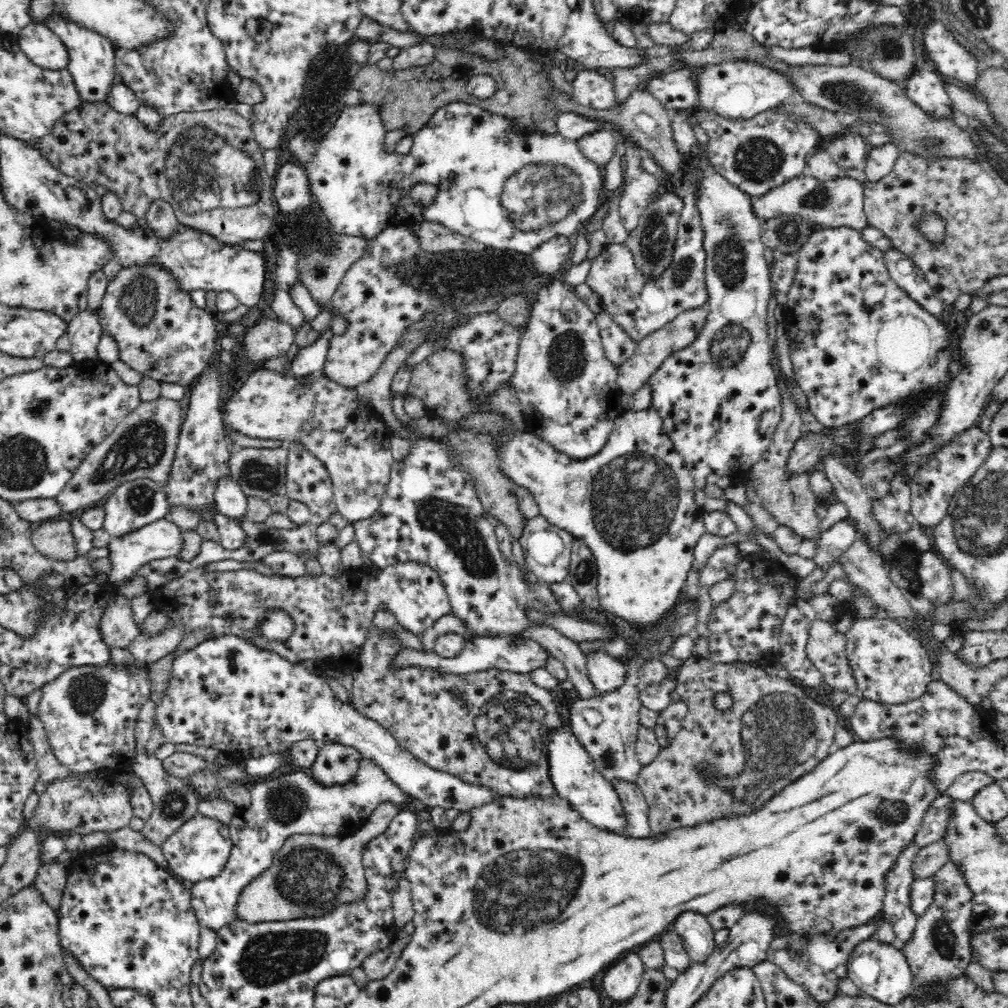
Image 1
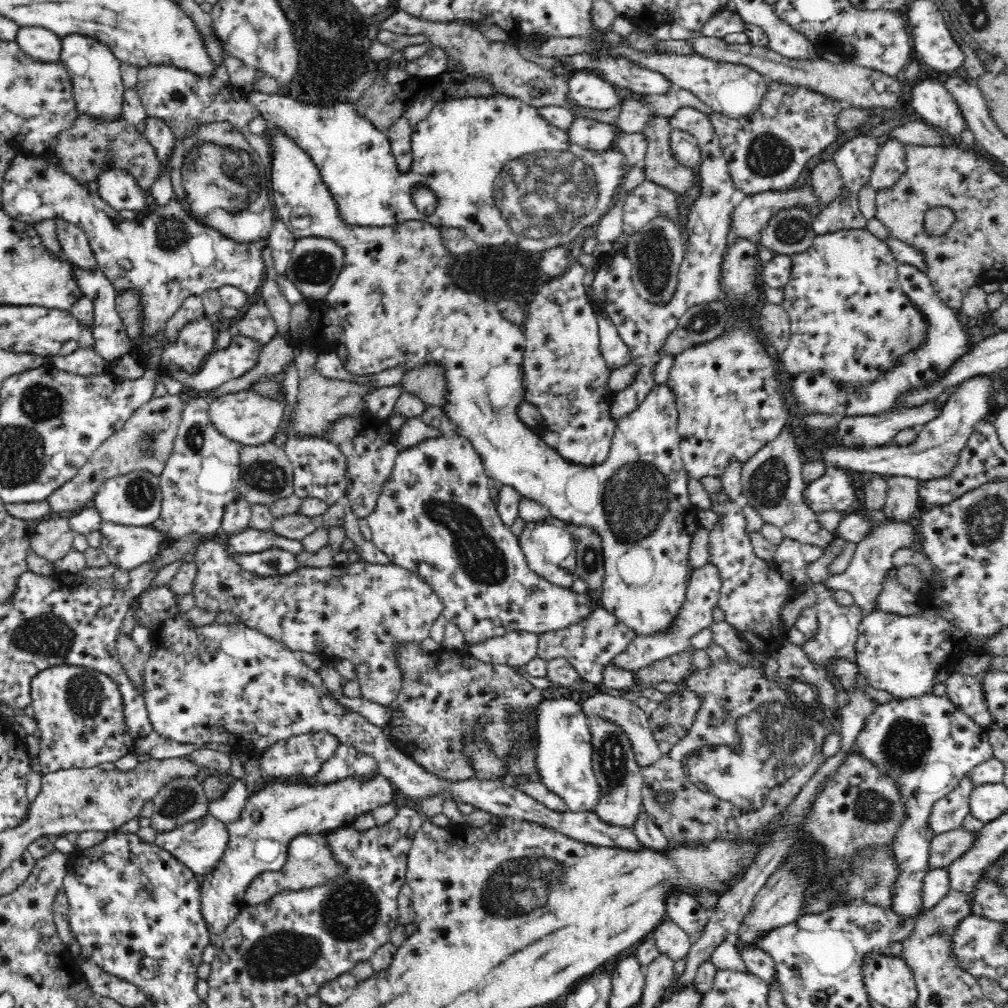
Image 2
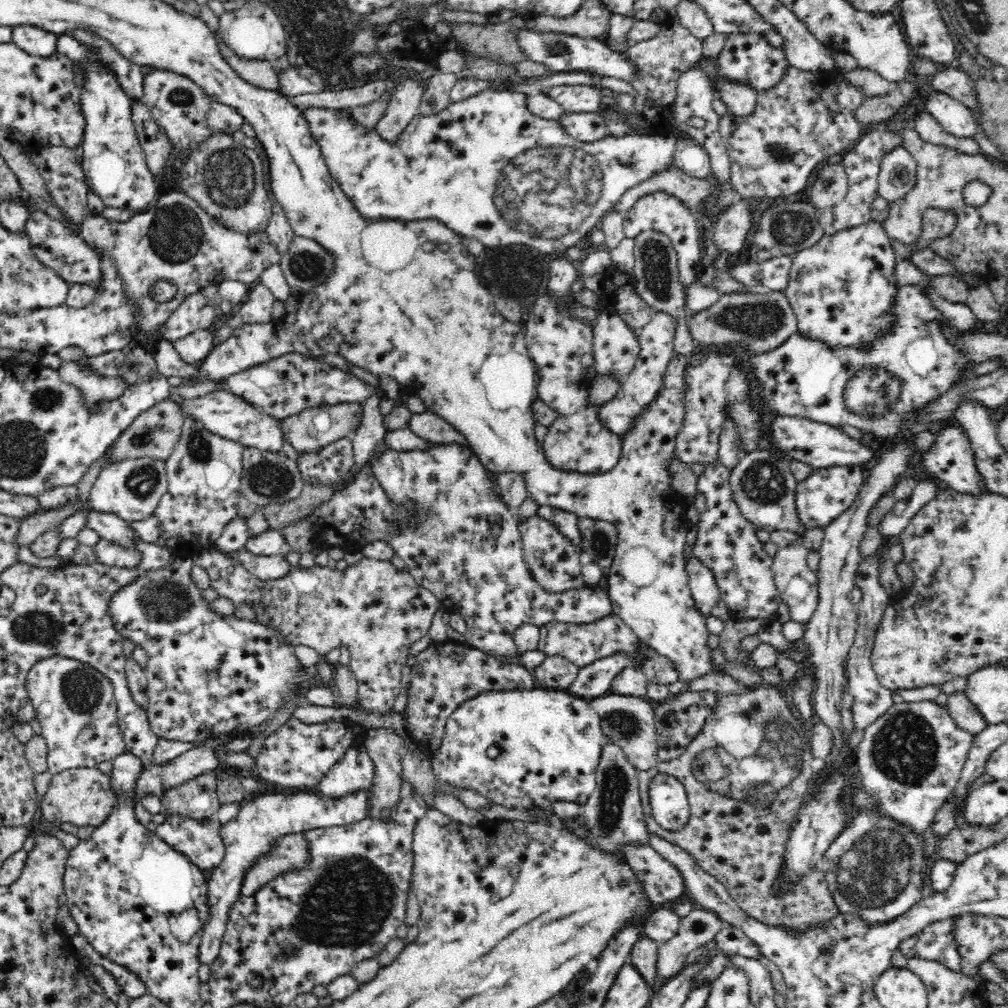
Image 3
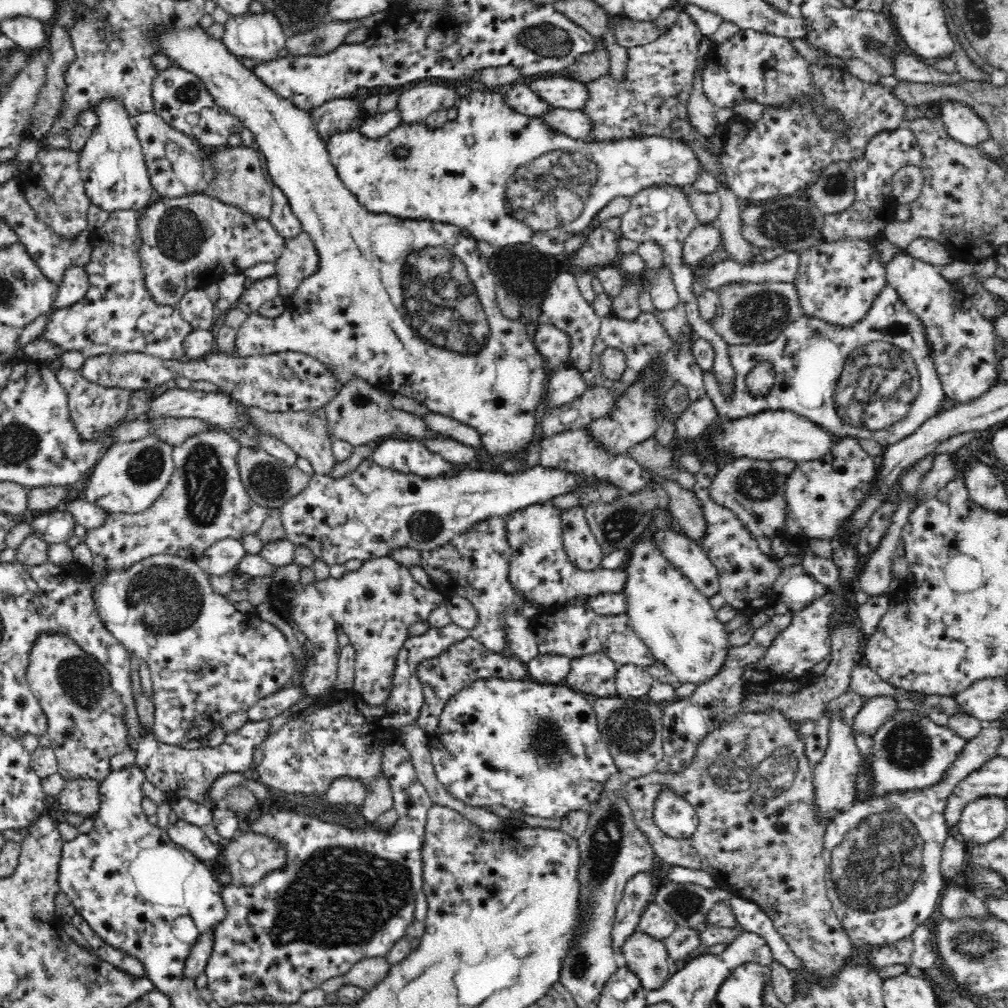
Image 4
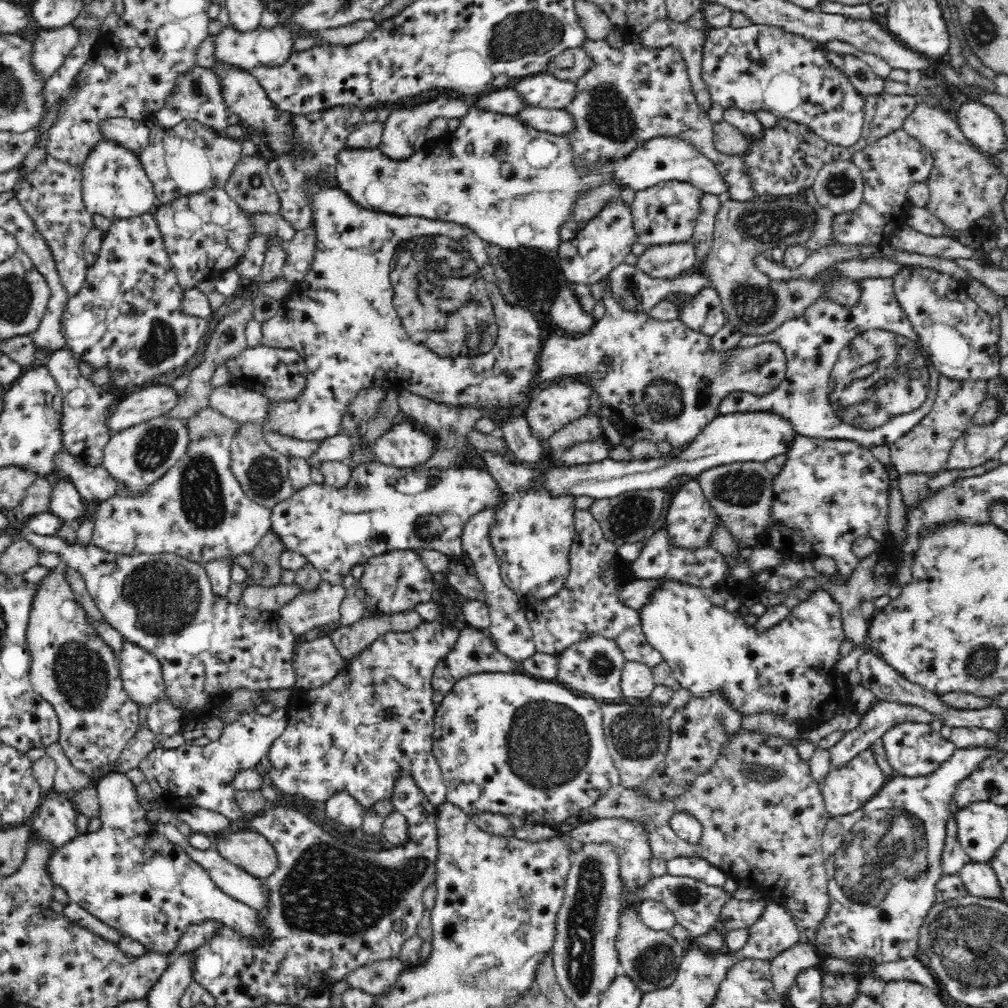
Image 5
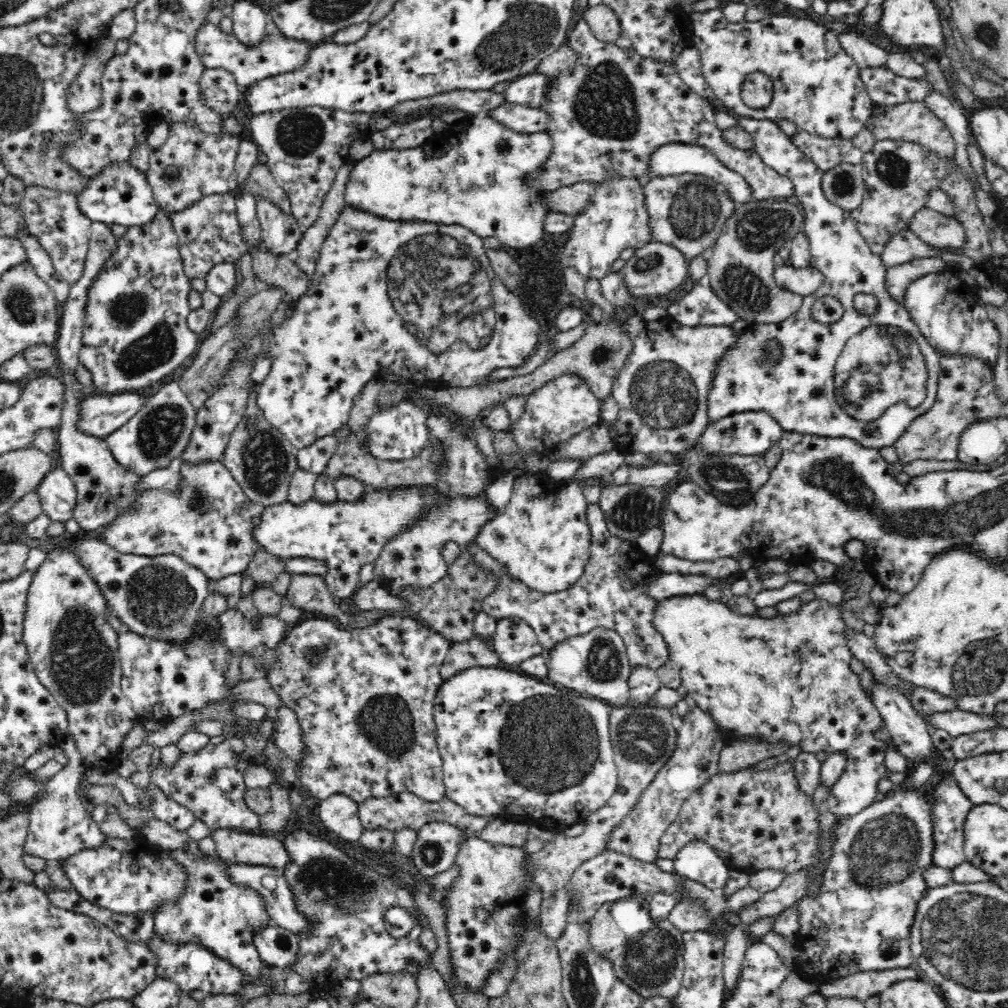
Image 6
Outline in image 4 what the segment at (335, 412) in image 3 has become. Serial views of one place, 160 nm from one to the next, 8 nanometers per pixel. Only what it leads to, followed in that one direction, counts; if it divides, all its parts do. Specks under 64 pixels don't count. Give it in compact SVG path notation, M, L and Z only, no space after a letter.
M247 407L247 414L249 414L249 420L256 426L259 426L261 430L268 434L273 434L278 440L290 446L290 449L297 456L302 456L310 461L316 473L326 475L336 466L336 459L334 459L331 449L334 438L329 433L327 418L324 412L300 411L269 413L260 408Z

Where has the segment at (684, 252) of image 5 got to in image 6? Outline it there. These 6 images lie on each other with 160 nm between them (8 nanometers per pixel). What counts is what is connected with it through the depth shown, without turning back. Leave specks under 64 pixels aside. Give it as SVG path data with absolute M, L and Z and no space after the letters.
M650 242L637 247L637 250L624 266L624 280L630 295L638 298L650 298L650 296L664 296L671 290L678 288L681 282L686 280L689 273L689 262L676 246Z

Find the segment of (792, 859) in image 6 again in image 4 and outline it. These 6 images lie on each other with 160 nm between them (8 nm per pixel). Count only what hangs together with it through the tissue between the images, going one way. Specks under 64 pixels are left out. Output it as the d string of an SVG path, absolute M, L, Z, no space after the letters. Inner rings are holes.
M774 708L768 712L742 711L724 720L719 728L707 734L685 770L678 773L656 770L641 778L628 778L625 799L638 828L652 842L658 861L668 867L676 865L702 870L712 875L714 882L727 888L732 896L758 905L772 919L774 930L780 933L803 966L822 983L825 979L830 981L830 976L838 972L850 958L852 941L833 911L827 895L828 866L823 857L825 830L824 825L814 819L814 766L806 756L801 738L798 725L786 719L780 711L774 711ZM662 787L668 787L695 808L698 826L689 838L667 836L652 821L651 809Z

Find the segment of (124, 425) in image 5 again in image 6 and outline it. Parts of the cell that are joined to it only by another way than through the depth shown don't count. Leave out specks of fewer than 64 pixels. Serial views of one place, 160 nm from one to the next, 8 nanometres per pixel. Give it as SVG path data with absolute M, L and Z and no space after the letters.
M94 391L93 396L80 403L81 419L77 425L86 434L105 438L132 420L144 405L150 403L149 398L133 391L114 394Z

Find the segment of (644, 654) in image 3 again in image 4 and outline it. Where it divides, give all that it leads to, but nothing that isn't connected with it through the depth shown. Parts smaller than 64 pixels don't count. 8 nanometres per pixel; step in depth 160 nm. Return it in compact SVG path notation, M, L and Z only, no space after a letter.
M592 653L571 659L572 668L564 684L593 699L614 697L618 664L604 653Z

